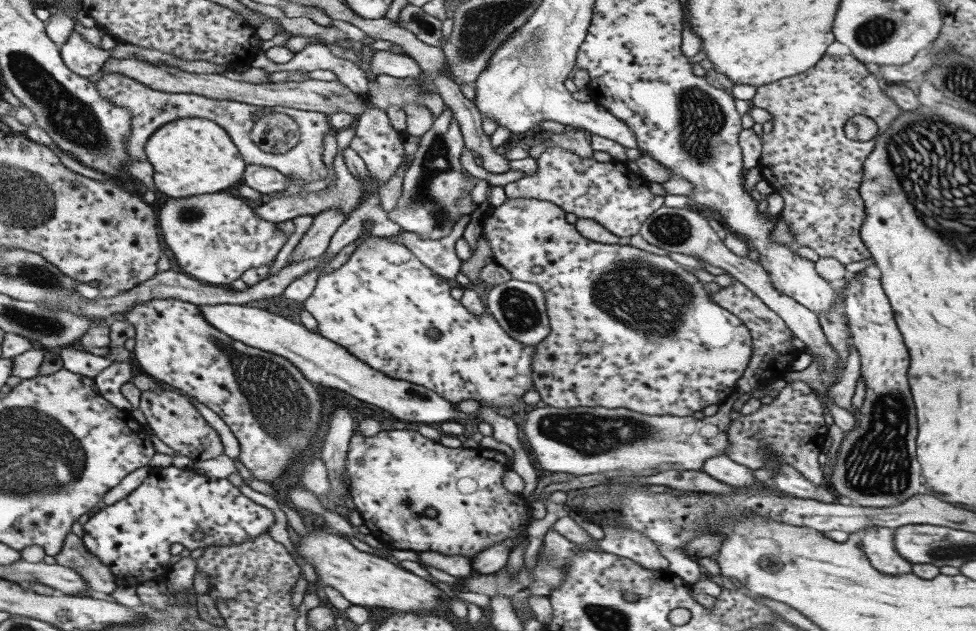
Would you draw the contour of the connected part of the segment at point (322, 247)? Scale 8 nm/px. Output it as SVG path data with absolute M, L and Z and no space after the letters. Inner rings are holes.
M326 210L326 212L317 214L312 225L287 258L290 260L288 264L296 264L302 260L323 256L332 240L332 235L345 220L346 218L340 210Z

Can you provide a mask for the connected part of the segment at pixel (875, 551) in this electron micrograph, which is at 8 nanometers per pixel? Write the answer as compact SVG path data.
M867 527L863 529L862 538L863 551L870 564L888 576L900 576L912 572L912 565L904 556L896 552L894 546L894 529L883 527Z

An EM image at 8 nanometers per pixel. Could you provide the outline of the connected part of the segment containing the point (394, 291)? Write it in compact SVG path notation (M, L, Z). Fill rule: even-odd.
M366 237L340 268L318 276L314 292L304 302L304 310L316 318L319 333L324 338L344 347L370 368L390 378L432 389L447 402L475 400L494 409L510 408L528 390L535 388L532 355L536 353L536 346L524 346L512 340L492 314L482 312L476 316L468 312L462 302L451 295L450 284L400 242ZM430 327L440 331L438 340L428 338Z

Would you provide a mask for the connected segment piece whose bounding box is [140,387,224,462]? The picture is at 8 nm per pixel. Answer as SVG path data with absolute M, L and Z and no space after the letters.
M169 387L163 392L142 392L140 410L146 416L147 425L152 429L154 436L172 448L176 455L190 457L196 462L202 459L211 460L224 454L219 435L192 405L190 396Z

